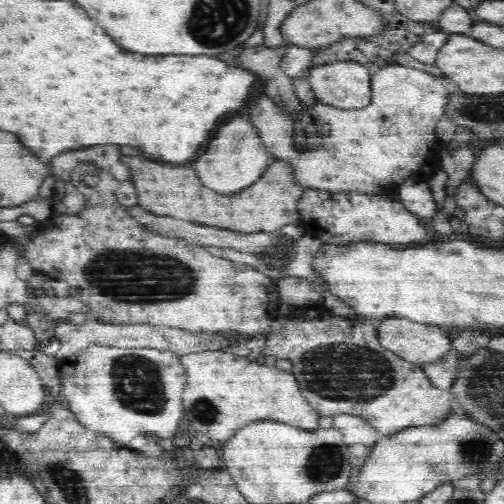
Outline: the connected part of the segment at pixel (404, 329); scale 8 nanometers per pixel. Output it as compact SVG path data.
M390 316L375 329L381 346L420 366L438 361L450 349L450 338L432 324Z

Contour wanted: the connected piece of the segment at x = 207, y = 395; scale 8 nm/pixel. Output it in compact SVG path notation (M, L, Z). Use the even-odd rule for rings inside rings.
M209 349L203 352L192 352L183 356L188 380L183 393L185 410L184 424L192 433L204 434L217 445L227 443L235 432L248 423L268 419L295 425L298 428L314 429L318 427L319 413L310 405L300 391L299 380L291 370L280 370L265 364L265 360L250 360L247 352L223 352L221 349Z

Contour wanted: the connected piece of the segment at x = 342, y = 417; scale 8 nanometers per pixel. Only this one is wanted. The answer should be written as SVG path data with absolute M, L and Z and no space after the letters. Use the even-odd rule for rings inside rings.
M348 412L332 414L333 424L343 432L346 444L374 444L382 435L364 417Z

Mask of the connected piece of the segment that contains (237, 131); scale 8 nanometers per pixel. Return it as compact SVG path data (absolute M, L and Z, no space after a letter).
M239 116L214 136L214 140L208 144L208 150L194 162L194 170L204 186L222 195L230 195L254 184L273 161L274 156L263 145L257 129L248 118Z

